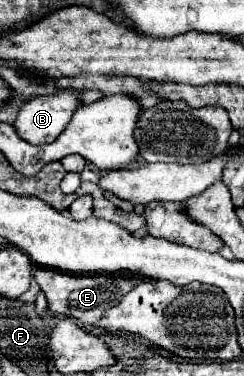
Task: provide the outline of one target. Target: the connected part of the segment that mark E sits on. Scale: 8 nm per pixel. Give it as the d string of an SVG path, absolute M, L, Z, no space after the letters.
M37 268L35 280L39 288L45 292L47 304L55 314L79 318L85 324L99 322L103 318L101 314L105 314L109 306L115 306L115 302L121 296L125 296L135 288L135 278L127 278L127 276L109 276L109 274L77 276L77 274L61 274L59 270L49 270L49 268Z

